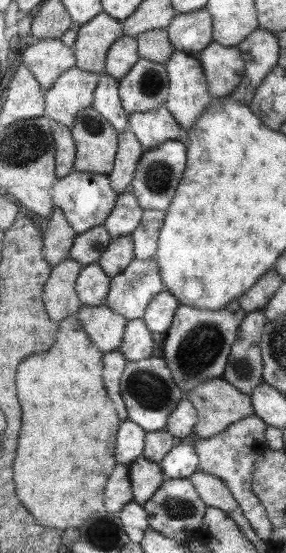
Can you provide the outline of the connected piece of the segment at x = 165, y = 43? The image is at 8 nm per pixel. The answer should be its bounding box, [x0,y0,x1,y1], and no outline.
[136,28,176,64]

